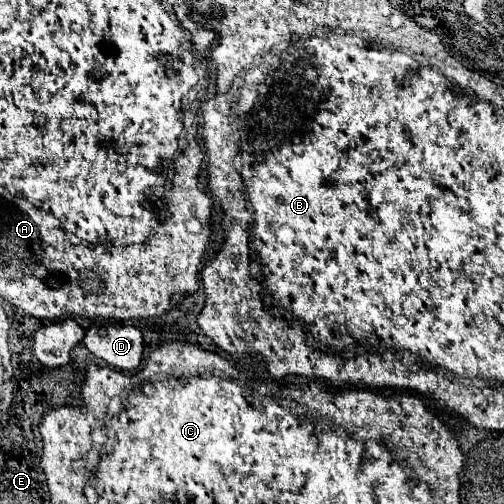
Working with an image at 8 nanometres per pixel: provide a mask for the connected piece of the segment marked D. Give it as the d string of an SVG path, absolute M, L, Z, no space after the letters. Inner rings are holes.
M92 325L86 331L84 345L114 369L134 369L142 363L142 333L132 325Z

